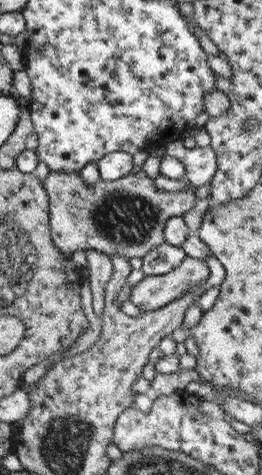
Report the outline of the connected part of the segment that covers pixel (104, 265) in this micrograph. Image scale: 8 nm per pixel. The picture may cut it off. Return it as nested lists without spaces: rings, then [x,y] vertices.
[[[83,250],[87,259],[89,289],[92,297],[93,313],[101,318],[103,311],[103,287],[112,274],[112,264],[107,254],[95,250]]]

